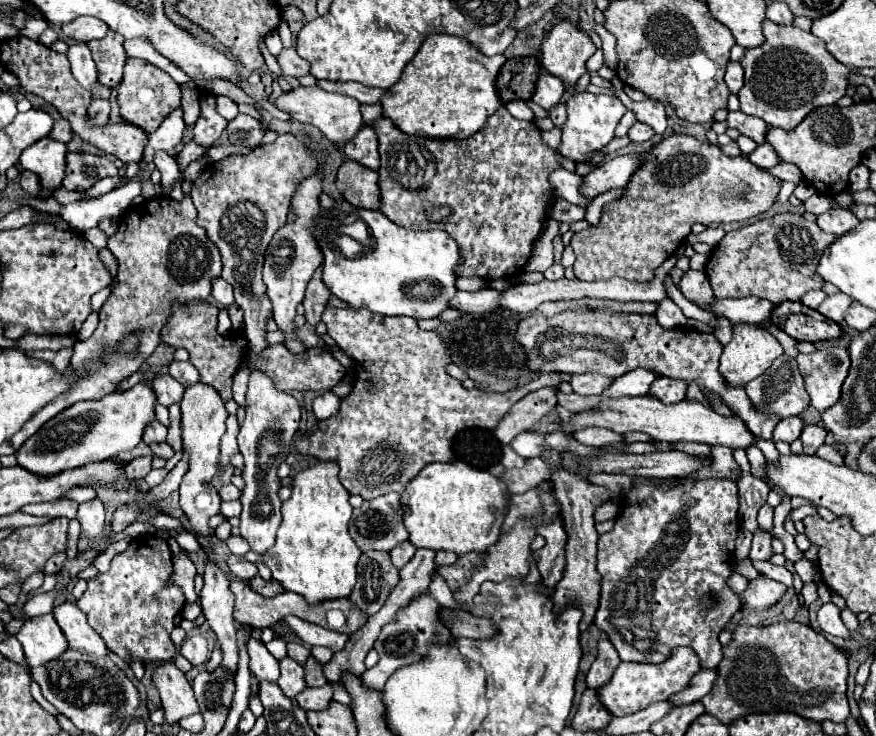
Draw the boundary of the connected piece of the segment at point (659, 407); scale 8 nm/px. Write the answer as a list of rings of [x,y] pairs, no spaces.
[[[636,396],[636,398],[620,398],[600,402],[594,410],[586,410],[574,414],[570,424],[562,424],[562,430],[576,432],[584,426],[604,426],[614,432],[646,432],[654,440],[666,442],[704,442],[710,446],[728,446],[728,448],[750,448],[758,438],[748,430],[746,422],[740,416],[722,416],[710,408],[704,408],[700,402],[682,400],[678,404],[662,404],[652,396]]]

